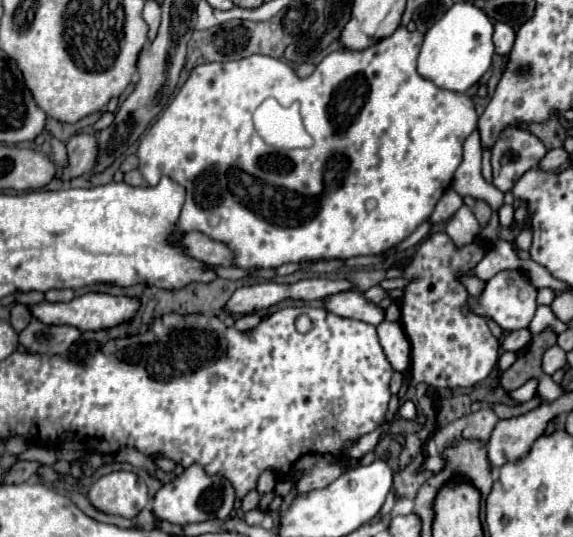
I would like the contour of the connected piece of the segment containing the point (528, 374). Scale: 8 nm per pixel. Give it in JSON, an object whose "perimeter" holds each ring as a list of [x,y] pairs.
{"perimeter":[[[544,331],[540,335],[534,337],[536,341],[532,341],[528,345],[528,349],[524,351],[524,355],[514,361],[514,365],[510,369],[506,369],[502,373],[502,387],[506,391],[518,389],[520,385],[524,385],[528,379],[538,379],[542,375],[542,355],[546,349],[550,349],[552,345],[556,345],[556,333],[552,331]]]}

